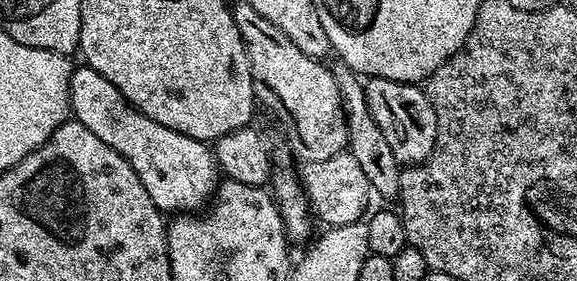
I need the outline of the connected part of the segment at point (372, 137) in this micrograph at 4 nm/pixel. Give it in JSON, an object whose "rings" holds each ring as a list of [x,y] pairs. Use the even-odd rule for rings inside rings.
{"rings":[[[345,66],[335,67],[333,74],[342,95],[342,105],[346,111],[346,125],[350,131],[348,151],[352,154],[352,158],[356,158],[356,162],[360,162],[360,170],[364,170],[364,178],[368,178],[371,193],[375,197],[383,196],[386,200],[397,201],[403,165],[398,163],[396,154],[392,154],[392,146],[388,146],[380,126],[376,126],[376,118],[372,118],[368,110],[363,81]]]}

